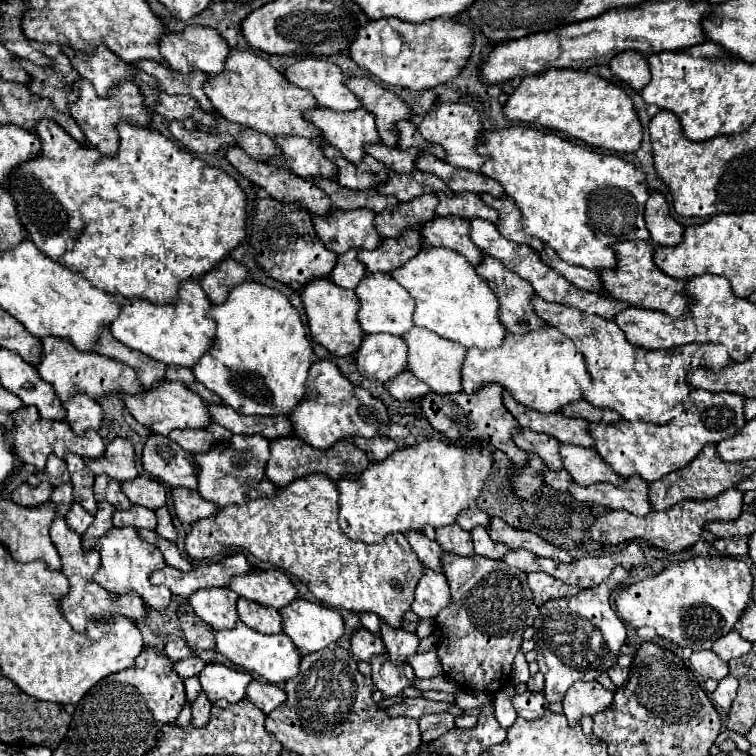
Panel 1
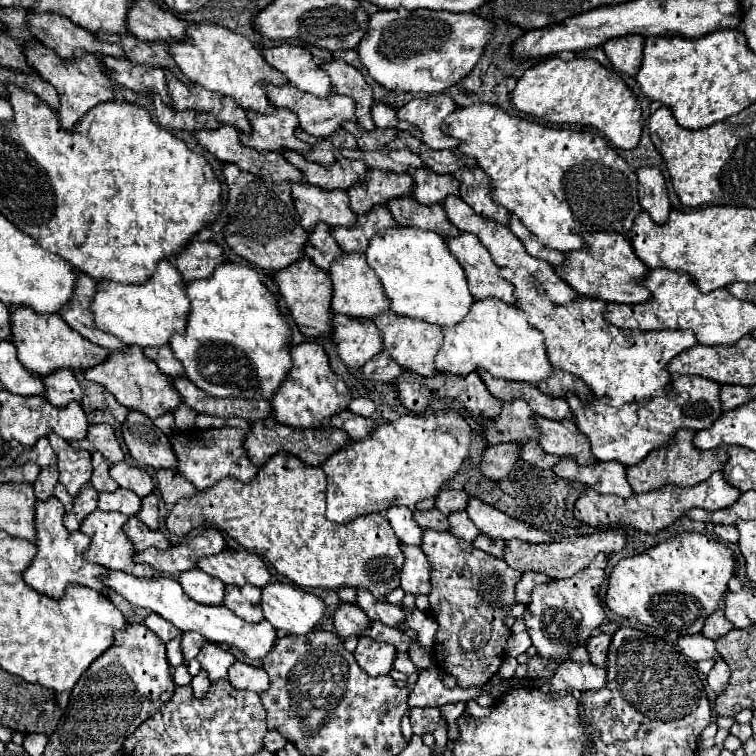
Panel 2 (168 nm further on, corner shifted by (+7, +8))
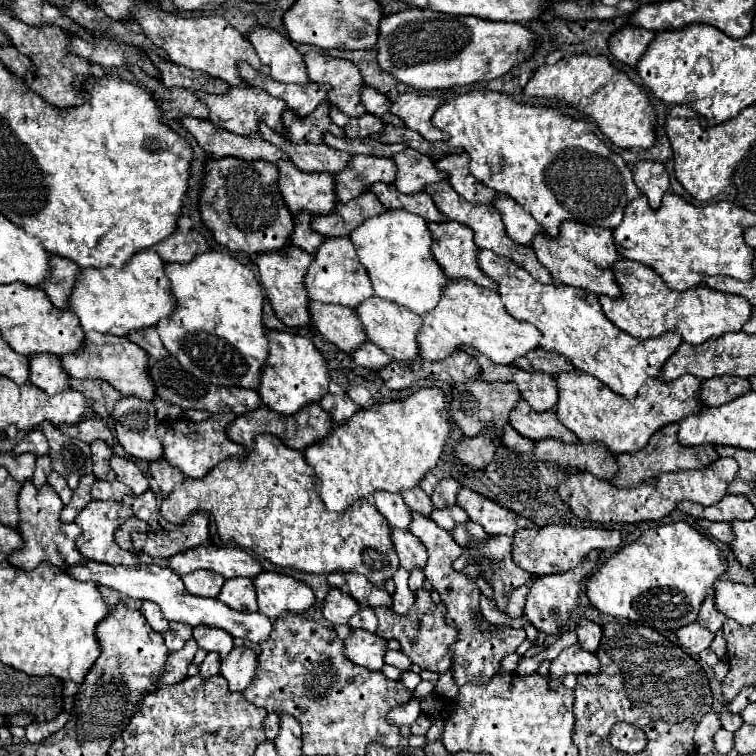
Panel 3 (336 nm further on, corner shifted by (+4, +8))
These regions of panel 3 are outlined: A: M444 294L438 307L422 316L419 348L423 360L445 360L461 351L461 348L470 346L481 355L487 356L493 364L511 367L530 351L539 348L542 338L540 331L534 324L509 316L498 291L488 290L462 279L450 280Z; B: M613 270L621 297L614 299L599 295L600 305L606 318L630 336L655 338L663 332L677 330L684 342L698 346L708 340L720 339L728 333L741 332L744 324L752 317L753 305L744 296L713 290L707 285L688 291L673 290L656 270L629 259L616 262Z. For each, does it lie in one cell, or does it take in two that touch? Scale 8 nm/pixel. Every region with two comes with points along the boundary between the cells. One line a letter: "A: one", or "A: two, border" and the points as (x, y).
A: one
B: one

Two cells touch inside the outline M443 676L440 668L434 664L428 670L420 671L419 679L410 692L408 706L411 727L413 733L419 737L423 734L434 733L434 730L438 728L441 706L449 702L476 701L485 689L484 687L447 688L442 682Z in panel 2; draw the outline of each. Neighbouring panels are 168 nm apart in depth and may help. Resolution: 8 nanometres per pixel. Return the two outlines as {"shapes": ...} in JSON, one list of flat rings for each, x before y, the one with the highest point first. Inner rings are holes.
{"shapes":[[[436,664,428,670,420,671,419,679,414,684,408,698,409,709,417,707,441,708,449,702,464,702,475,700,484,691,484,687,447,688,442,682,444,674]],[[417,707,410,709,410,722,413,733,423,736,423,734,434,733,434,730,438,728,440,720,439,708,435,707]]]}

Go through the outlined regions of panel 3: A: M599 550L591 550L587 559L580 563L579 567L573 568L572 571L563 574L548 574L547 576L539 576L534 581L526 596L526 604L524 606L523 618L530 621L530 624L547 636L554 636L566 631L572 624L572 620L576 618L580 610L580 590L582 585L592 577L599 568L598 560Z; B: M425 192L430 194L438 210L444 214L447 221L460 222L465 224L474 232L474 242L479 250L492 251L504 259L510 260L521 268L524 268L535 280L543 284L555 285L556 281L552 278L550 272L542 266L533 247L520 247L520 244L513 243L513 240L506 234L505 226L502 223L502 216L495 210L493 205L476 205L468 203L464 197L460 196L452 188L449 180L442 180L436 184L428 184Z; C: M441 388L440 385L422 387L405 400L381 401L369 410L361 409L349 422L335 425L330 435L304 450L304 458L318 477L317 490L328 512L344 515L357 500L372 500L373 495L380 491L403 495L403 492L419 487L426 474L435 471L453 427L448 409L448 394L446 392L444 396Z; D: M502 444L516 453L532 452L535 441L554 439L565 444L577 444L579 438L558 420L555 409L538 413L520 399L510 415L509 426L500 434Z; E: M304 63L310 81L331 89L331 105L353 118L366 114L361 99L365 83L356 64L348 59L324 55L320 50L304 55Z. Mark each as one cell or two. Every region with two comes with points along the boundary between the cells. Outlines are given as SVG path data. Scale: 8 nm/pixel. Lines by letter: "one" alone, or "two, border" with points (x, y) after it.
A: one
B: one
C: one
D: two, border (509, 425), (524, 436), (535, 440)
E: one

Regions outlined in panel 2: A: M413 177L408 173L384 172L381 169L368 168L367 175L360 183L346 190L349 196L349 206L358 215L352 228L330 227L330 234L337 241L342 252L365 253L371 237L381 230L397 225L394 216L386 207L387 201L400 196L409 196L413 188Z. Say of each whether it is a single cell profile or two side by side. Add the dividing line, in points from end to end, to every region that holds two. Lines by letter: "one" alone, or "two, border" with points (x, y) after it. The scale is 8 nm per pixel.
A: two, border (385, 205), (376, 204), (358, 216)

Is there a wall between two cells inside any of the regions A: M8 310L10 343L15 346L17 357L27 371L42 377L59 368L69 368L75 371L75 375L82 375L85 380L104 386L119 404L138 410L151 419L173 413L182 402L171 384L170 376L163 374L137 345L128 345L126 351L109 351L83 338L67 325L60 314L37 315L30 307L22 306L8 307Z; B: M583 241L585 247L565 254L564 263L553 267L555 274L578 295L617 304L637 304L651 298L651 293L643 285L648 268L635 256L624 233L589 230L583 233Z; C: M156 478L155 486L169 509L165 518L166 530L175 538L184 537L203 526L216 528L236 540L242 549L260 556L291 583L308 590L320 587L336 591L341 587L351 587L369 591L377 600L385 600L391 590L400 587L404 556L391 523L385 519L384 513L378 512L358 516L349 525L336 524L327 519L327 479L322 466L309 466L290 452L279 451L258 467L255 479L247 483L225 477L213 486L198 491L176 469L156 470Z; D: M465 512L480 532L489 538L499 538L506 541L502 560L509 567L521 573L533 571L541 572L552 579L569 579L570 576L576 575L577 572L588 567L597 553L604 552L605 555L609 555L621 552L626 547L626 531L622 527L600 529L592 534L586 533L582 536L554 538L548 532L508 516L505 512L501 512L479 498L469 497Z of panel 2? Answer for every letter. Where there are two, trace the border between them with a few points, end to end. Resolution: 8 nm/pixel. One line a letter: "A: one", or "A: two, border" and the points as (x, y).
A: two, border (109, 351), (106, 357), (98, 363), (88, 368), (78, 369), (75, 372)
B: one
C: two, border (197, 490), (193, 495), (182, 498), (169, 509)
D: two, border (554, 539), (540, 542), (524, 541), (518, 538), (505, 540)

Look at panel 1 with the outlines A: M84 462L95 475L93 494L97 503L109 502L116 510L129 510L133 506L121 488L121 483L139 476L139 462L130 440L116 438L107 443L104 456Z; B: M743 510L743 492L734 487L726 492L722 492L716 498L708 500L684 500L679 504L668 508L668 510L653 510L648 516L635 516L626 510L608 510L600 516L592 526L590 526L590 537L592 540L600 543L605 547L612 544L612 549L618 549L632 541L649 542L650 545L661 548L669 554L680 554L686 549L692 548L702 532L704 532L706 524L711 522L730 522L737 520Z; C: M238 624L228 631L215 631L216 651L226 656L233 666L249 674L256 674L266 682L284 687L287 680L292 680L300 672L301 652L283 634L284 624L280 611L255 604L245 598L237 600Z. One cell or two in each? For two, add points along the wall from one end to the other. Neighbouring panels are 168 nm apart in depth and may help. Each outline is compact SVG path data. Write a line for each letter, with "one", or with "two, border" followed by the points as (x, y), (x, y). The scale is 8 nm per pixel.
A: two, border (95, 476), (104, 473), (120, 483)
B: one
C: two, border (239, 621), (251, 629), (263, 633), (282, 633)

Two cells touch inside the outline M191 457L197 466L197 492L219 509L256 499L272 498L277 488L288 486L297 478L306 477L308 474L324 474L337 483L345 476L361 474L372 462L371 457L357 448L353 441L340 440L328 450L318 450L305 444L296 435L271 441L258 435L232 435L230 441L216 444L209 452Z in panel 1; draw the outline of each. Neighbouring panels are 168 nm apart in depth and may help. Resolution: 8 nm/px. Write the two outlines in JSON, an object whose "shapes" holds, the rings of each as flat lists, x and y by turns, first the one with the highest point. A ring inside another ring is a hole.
{"shapes":[[[232,435,230,441,216,444,209,452,191,457,197,466,197,492,202,498,216,504,219,509,256,499,272,498,277,492,276,485,266,476,266,466,270,459,270,441,262,436]],[[295,435,270,441,270,459,268,459,266,466,266,476,277,488,288,486,297,478,314,473,324,474,337,483,339,480,343,480,345,476,361,474,371,462,371,457,368,457,368,454,360,448,357,448,353,441,340,440,328,450,318,450,310,444,305,444,303,440]]]}

